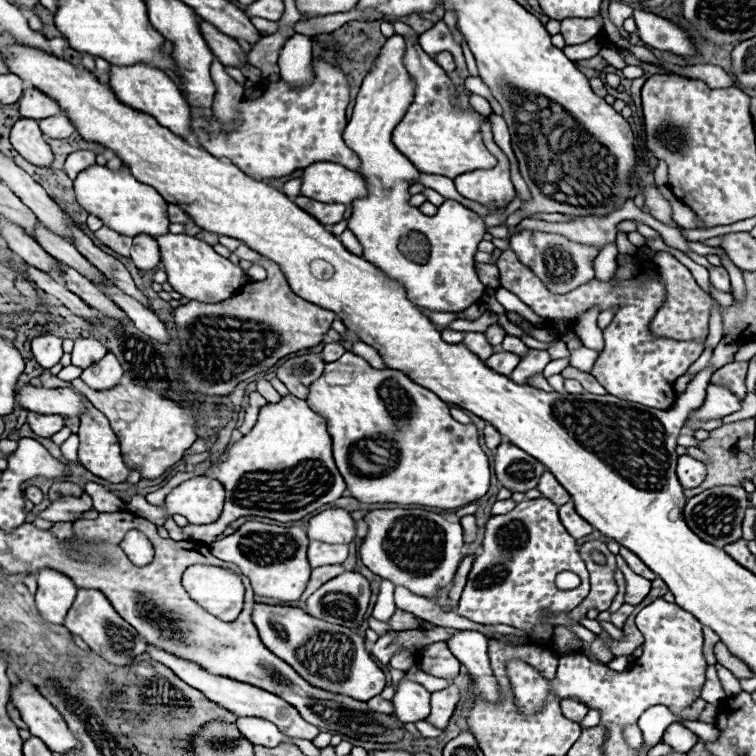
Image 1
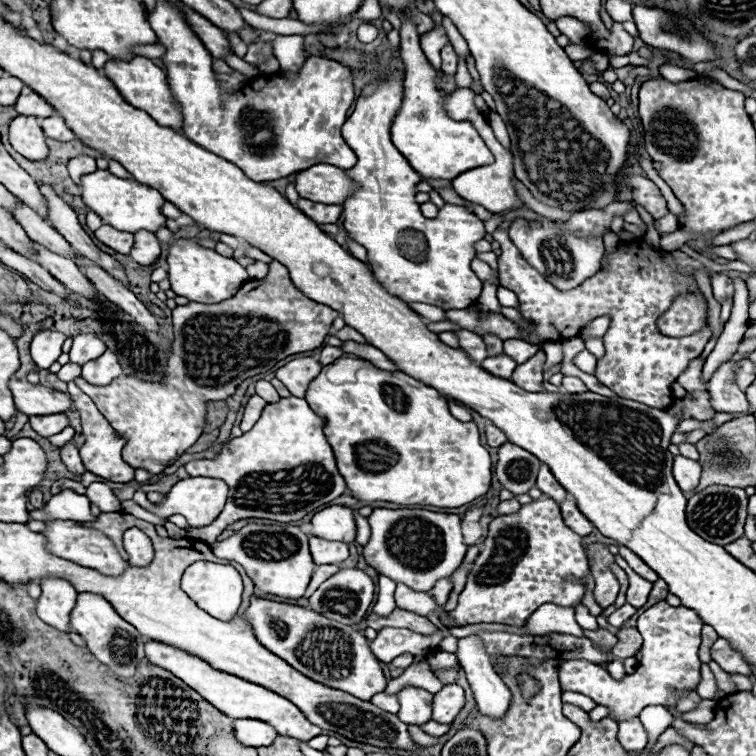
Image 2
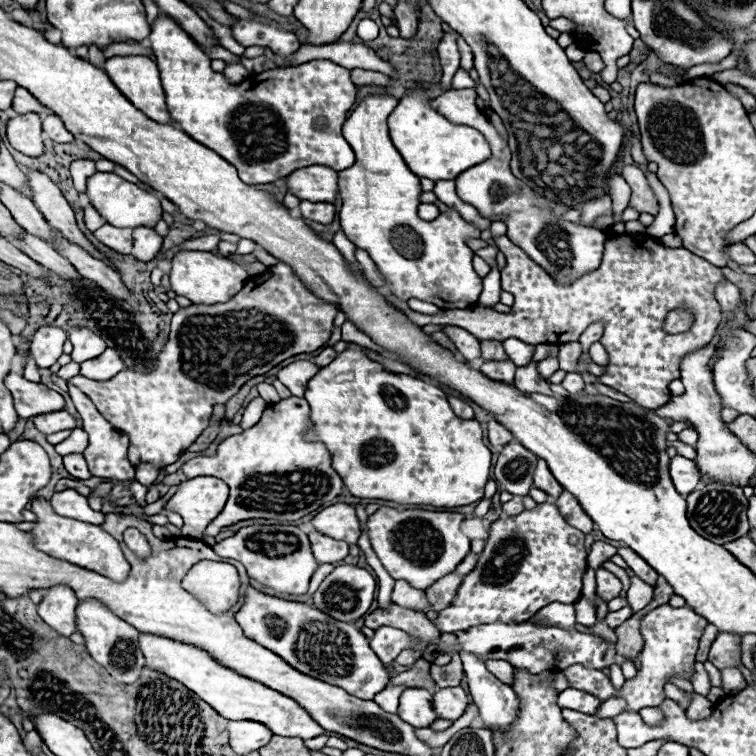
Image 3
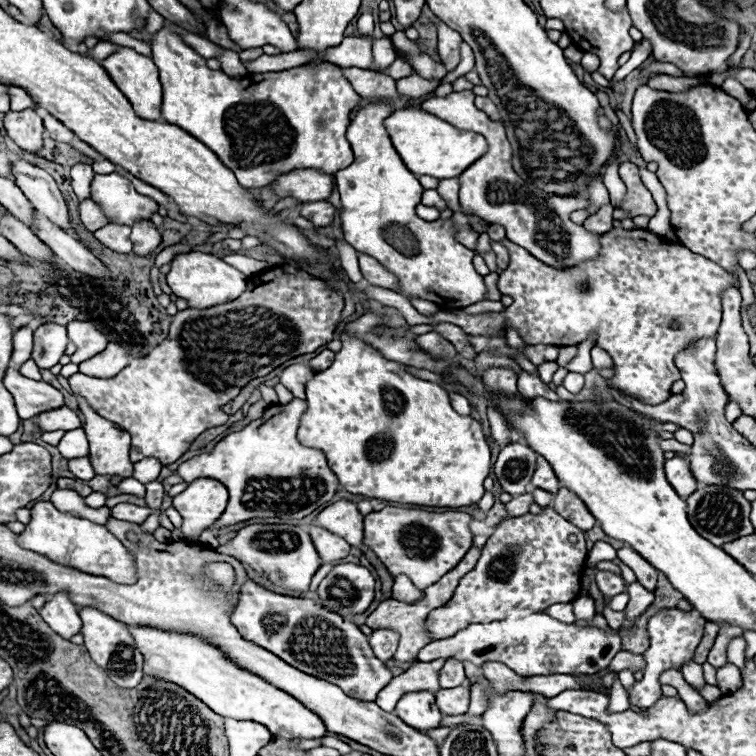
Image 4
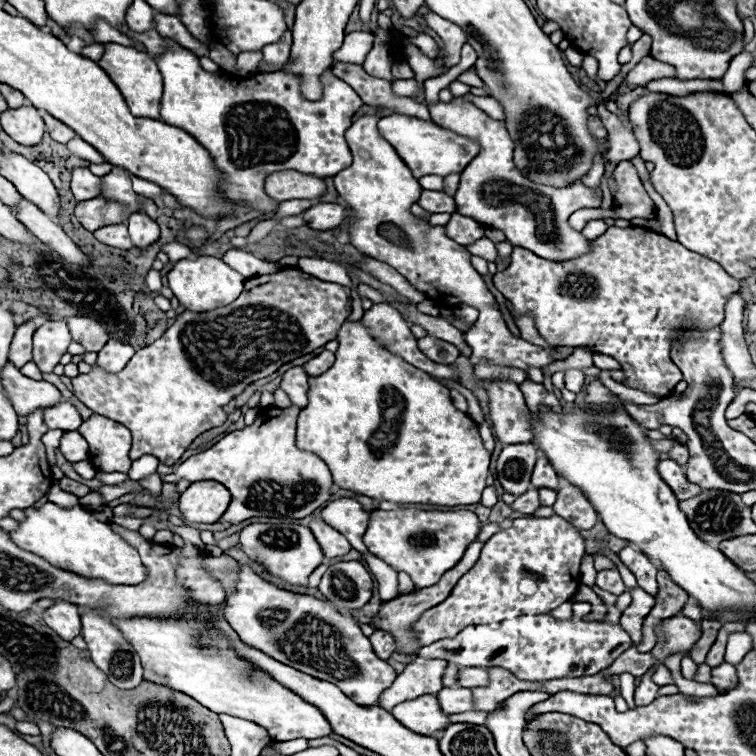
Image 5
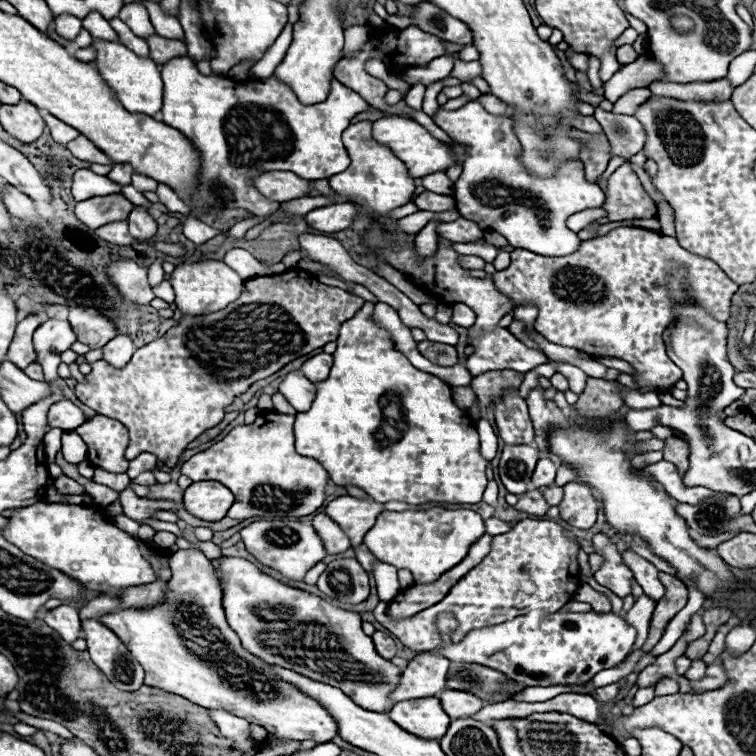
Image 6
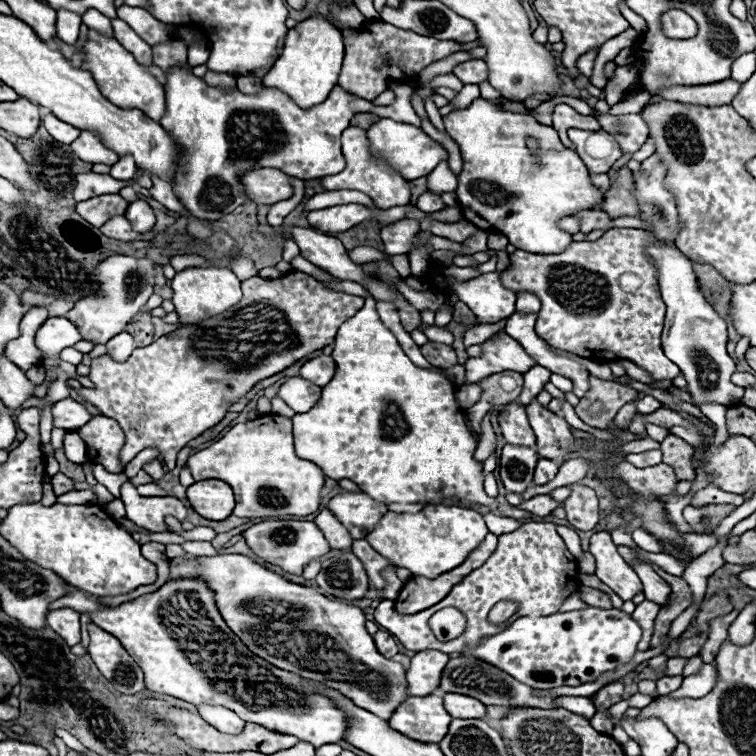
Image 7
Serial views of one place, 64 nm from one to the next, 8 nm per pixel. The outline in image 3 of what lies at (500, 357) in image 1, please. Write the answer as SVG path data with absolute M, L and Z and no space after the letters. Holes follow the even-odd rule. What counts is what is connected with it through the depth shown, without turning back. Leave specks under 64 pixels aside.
M508 360L508 362L484 362L480 372L492 380L498 380L504 384L514 384L516 366L512 360Z

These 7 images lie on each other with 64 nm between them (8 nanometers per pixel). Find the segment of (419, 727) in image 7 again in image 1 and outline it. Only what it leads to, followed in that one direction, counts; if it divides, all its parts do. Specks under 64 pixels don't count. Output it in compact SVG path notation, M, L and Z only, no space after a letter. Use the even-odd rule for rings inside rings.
M406 678L398 682L392 702L396 706L396 716L404 724L426 720L430 714L430 692Z

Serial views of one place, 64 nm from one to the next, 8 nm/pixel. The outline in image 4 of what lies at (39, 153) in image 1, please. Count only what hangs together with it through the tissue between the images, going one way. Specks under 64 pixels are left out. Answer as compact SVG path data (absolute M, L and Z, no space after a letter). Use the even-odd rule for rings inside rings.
M34 108L22 110L22 112L8 112L4 116L4 128L8 136L24 150L34 152L42 146L42 118L36 114Z

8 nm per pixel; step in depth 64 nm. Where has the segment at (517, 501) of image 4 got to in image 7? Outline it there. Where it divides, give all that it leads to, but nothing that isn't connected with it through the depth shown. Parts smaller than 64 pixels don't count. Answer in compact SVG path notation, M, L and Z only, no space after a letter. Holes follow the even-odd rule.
M542 494L542 496L534 496L534 498L526 500L526 502L522 502L518 508L528 510L528 512L532 512L536 516L548 516L558 506L562 506L562 502L556 502L552 496Z

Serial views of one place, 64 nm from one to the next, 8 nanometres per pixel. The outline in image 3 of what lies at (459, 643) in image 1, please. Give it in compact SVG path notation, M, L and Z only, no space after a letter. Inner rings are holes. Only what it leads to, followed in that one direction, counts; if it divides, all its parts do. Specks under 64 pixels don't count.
M462 654L464 672L470 684L470 694L480 708L480 718L486 728L510 728L522 708L520 696L510 688L498 682L488 670L486 664L474 658L472 654Z

